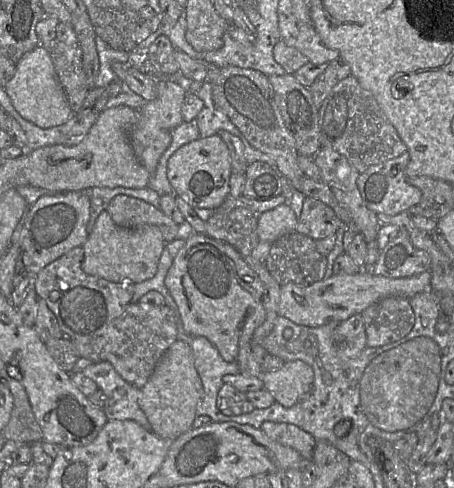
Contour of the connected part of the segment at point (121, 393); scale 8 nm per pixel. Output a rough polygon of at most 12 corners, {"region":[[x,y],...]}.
{"region":[[107,361],[81,371],[106,396],[108,420],[132,420],[150,431],[141,389]]}

